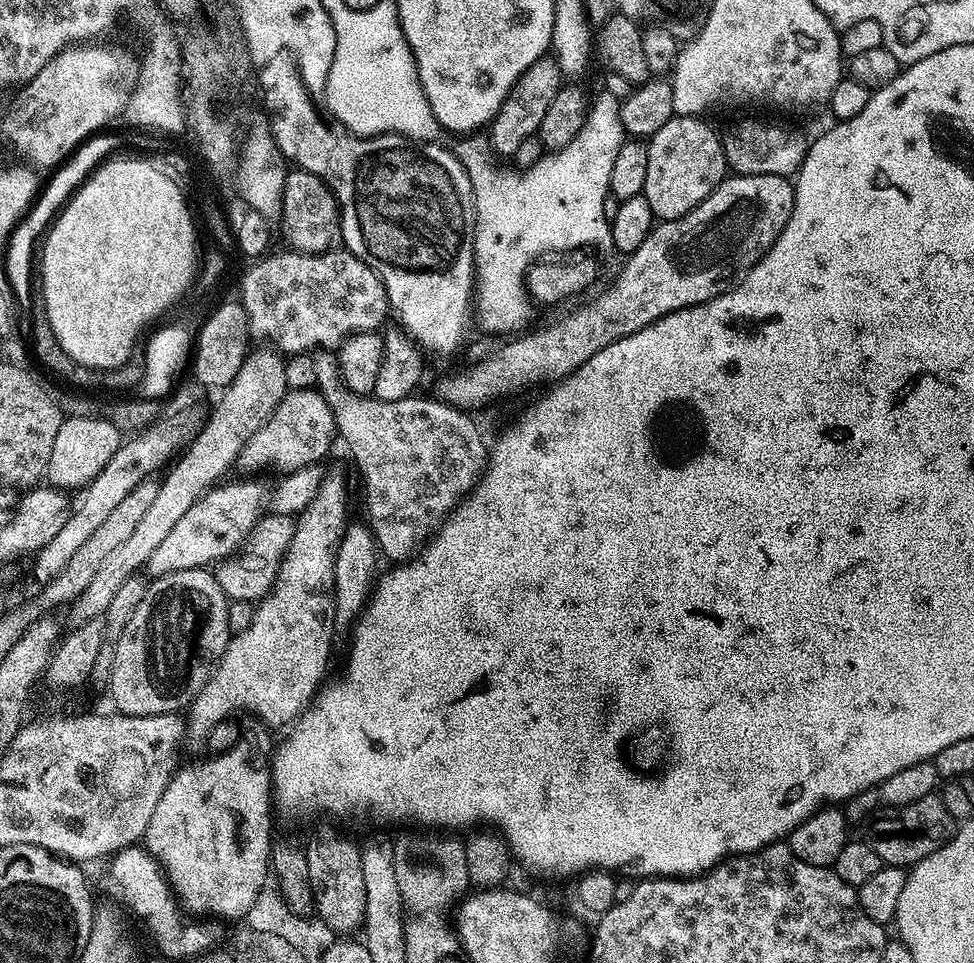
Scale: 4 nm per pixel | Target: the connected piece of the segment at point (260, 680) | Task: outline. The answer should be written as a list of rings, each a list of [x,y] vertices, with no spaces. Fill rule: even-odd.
[[[332,478],[325,479],[323,486],[316,497],[310,501],[308,507],[303,512],[299,513],[298,521],[296,523],[296,530],[294,538],[288,547],[288,553],[284,556],[284,561],[280,564],[279,574],[276,576],[276,585],[272,588],[269,595],[265,596],[263,600],[256,604],[256,614],[254,622],[250,624],[249,629],[242,630],[235,633],[229,639],[228,649],[220,656],[219,662],[212,670],[212,677],[206,682],[206,686],[196,696],[190,705],[190,713],[186,718],[187,729],[196,736],[204,736],[211,730],[215,724],[220,724],[228,715],[231,714],[235,708],[246,708],[253,717],[259,719],[261,725],[267,726],[269,729],[275,730],[280,728],[283,724],[291,725],[293,722],[300,719],[300,713],[305,708],[311,705],[312,701],[316,699],[318,693],[321,691],[320,683],[324,680],[324,675],[328,672],[328,655],[332,652],[332,635],[336,632],[338,621],[336,618],[336,587],[334,586],[334,562],[336,561],[336,551],[340,545],[340,539],[344,533],[346,525],[349,523],[348,504],[344,501],[344,488],[340,484],[335,484]]]

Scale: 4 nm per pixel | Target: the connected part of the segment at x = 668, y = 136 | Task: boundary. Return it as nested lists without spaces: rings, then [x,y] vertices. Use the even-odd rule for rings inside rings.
[[[674,115],[660,130],[654,133],[647,141],[648,153],[650,159],[646,165],[646,186],[644,187],[643,196],[646,198],[646,202],[650,202],[650,210],[653,217],[657,221],[661,220],[673,220],[674,218],[682,218],[686,214],[690,214],[690,210],[694,210],[694,206],[698,206],[710,193],[719,186],[724,179],[726,179],[726,173],[729,171],[728,159],[724,157],[724,142],[721,133],[716,133],[710,125],[707,124],[707,119],[699,116],[678,116]]]

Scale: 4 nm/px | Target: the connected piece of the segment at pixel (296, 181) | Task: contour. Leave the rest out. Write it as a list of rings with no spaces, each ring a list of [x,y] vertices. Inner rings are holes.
[[[292,170],[284,177],[284,193],[278,217],[278,228],[288,239],[287,247],[297,252],[331,252],[341,243],[340,203],[317,176]]]

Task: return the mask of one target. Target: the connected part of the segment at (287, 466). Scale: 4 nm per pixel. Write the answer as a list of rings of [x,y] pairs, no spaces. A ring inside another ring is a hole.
[[[289,390],[276,407],[274,415],[240,451],[238,464],[244,468],[268,468],[272,463],[276,463],[281,468],[281,473],[287,474],[302,466],[320,464],[323,456],[332,448],[332,439],[335,441],[337,436],[336,423],[330,406],[319,392]]]

